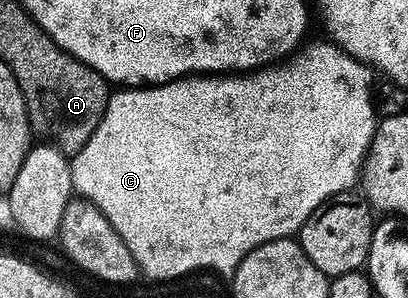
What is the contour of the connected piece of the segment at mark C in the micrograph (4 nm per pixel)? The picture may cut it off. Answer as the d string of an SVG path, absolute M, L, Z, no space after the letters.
M308 42L290 57L266 67L246 73L195 73L190 77L174 79L134 89L119 89L107 100L107 108L89 141L70 160L71 186L82 198L87 199L113 225L123 238L129 253L135 259L136 268L151 279L175 279L187 275L198 267L212 267L215 271L234 273L241 261L253 249L269 241L294 236L303 222L334 195L350 192L360 182L363 160L371 138L375 136L377 112L373 102L373 71L368 64L347 54L334 42Z

